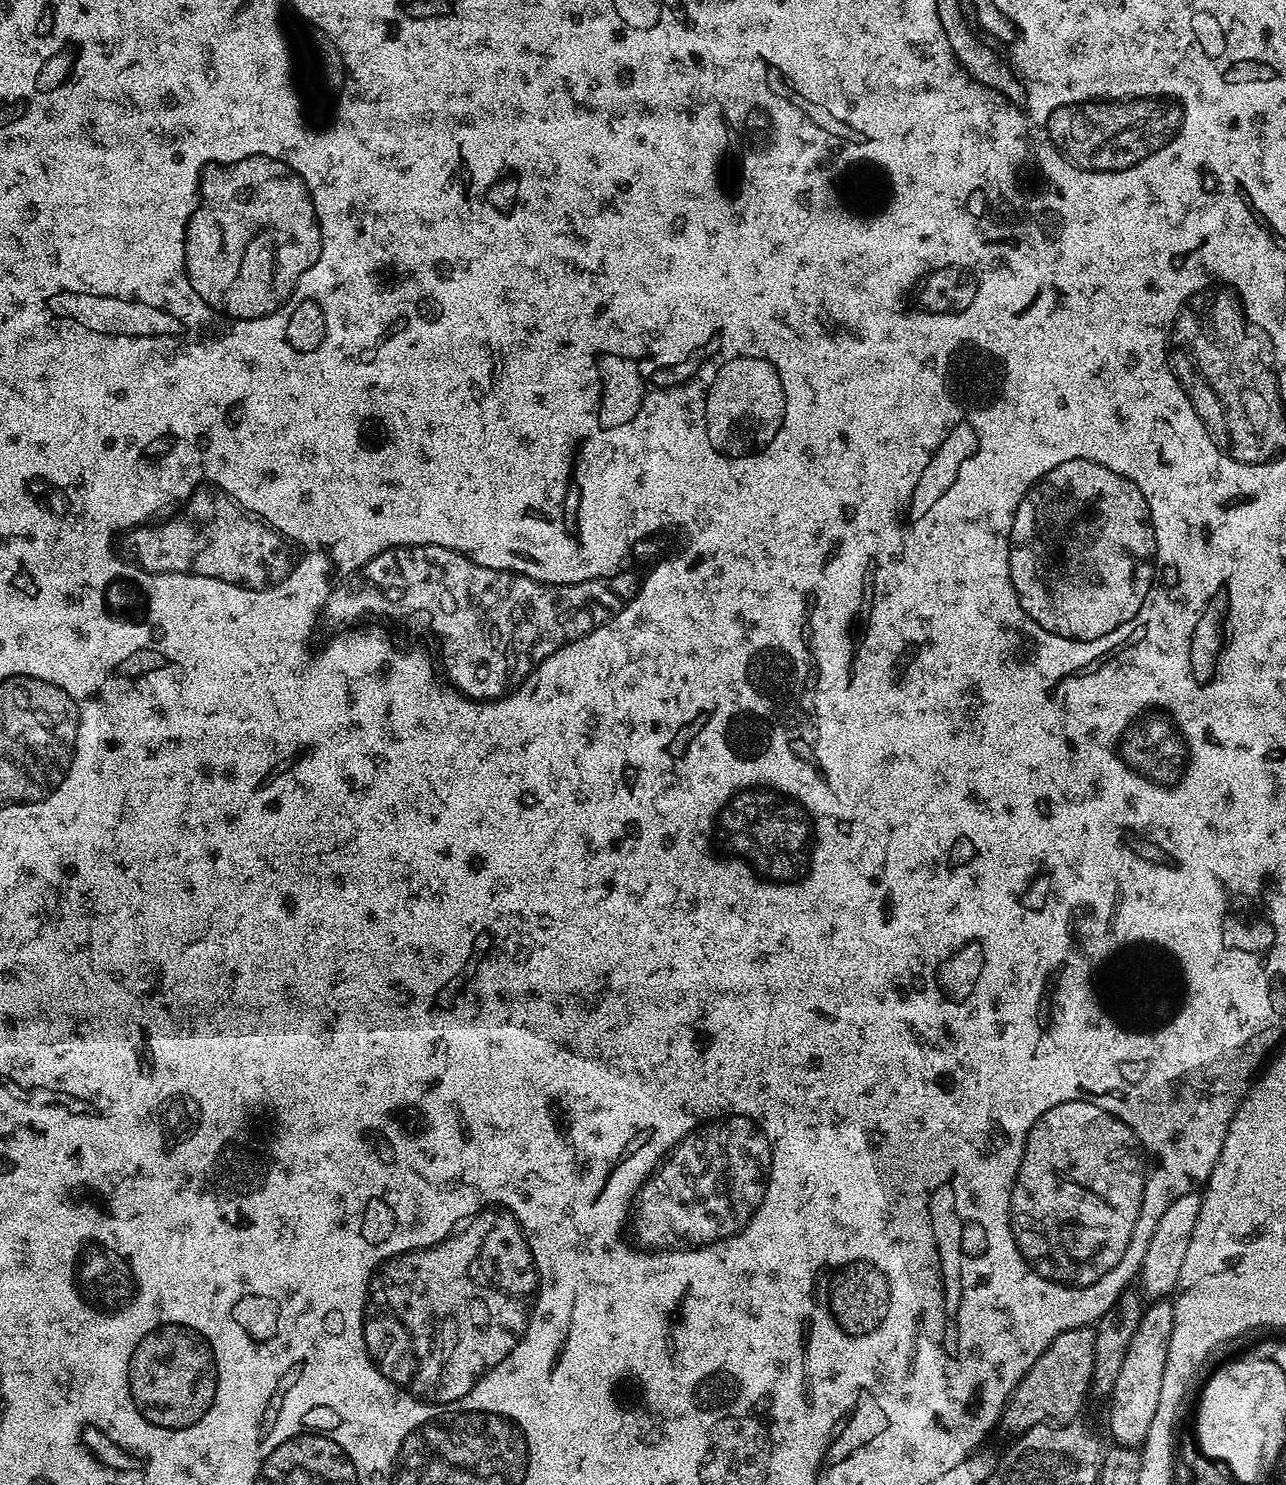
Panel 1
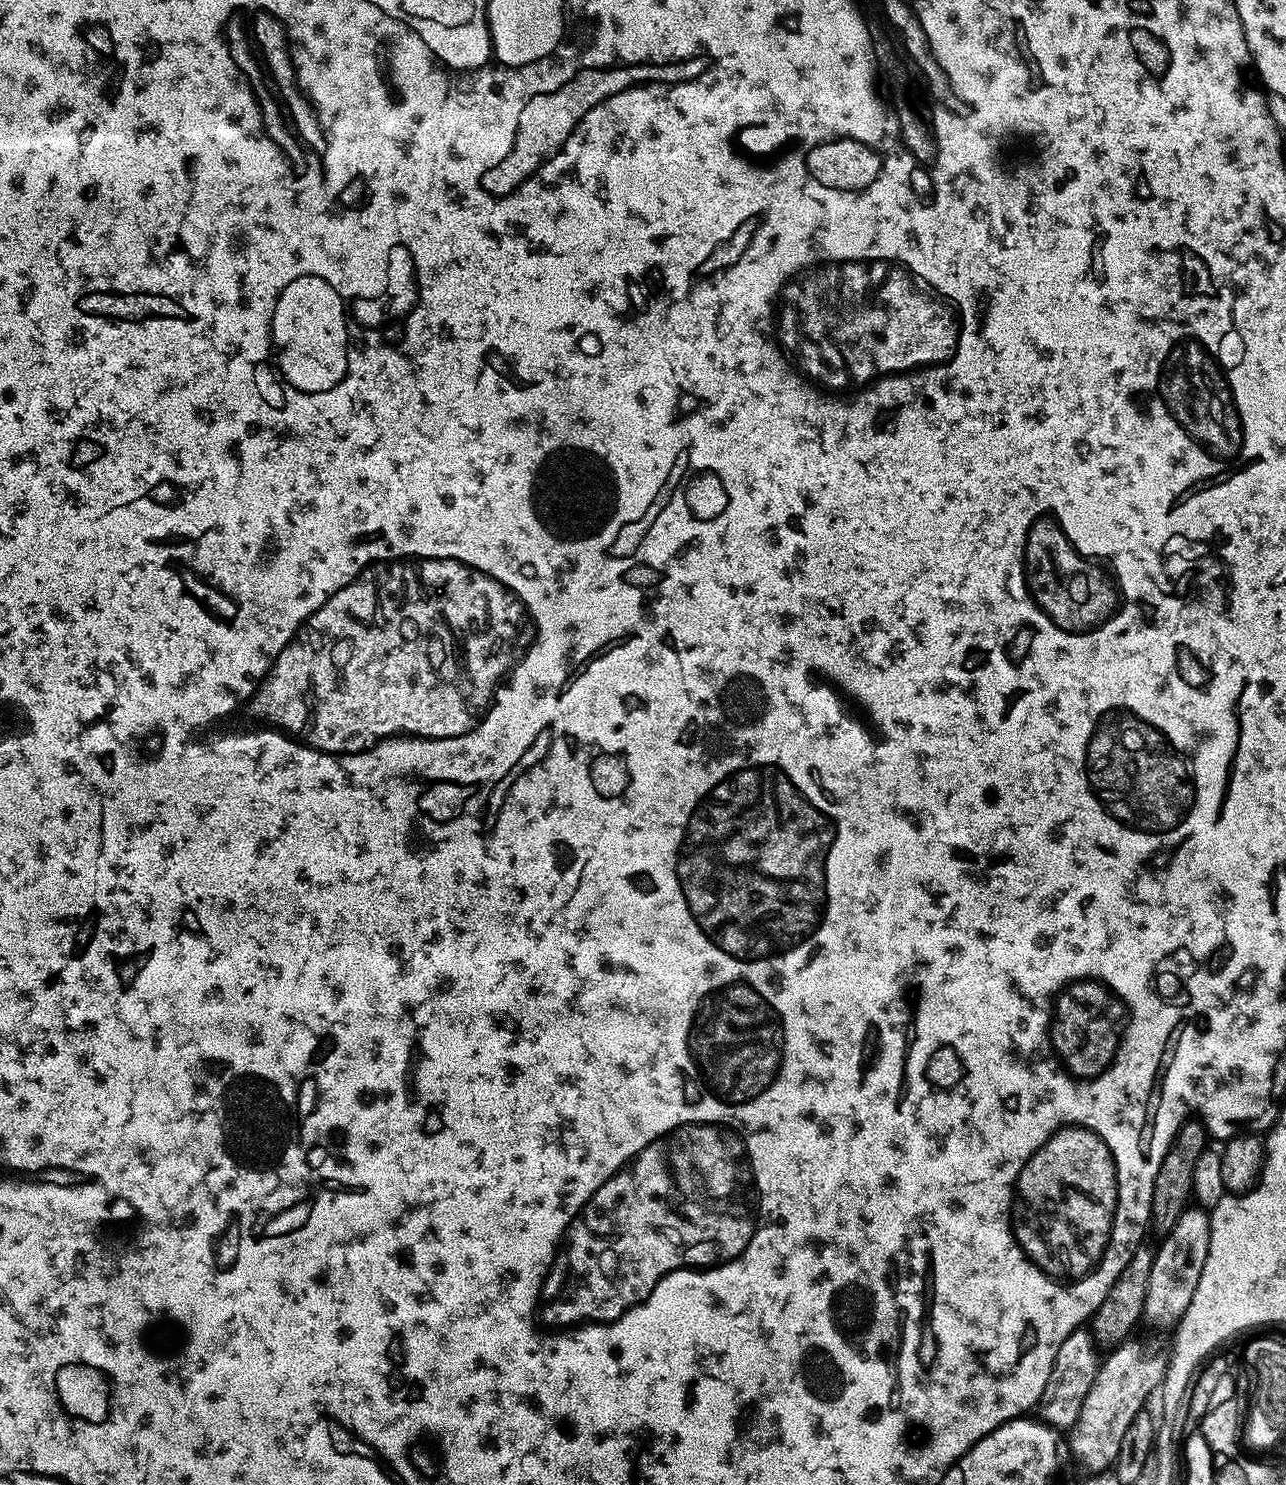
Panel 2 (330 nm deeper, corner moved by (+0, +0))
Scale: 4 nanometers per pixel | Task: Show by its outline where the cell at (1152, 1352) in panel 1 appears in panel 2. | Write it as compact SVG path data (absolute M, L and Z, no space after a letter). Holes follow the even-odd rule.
M1189 1206L1178 1218L1178 1222L1163 1237L1160 1249L1155 1249L1150 1270L1150 1286L1146 1286L1144 1316L1147 1319L1161 1320L1173 1325L1186 1314L1190 1298L1194 1298L1194 1289L1198 1287L1198 1278L1202 1278L1202 1266L1206 1266L1206 1254L1210 1250L1209 1213L1200 1206Z

